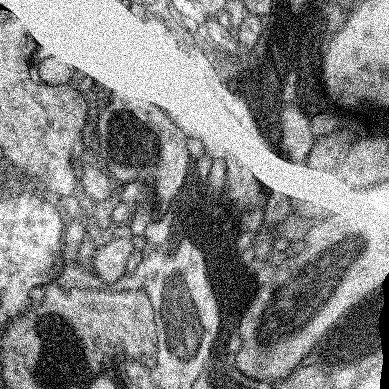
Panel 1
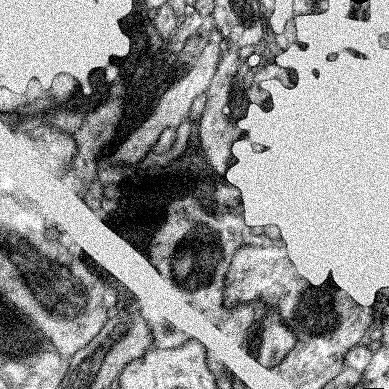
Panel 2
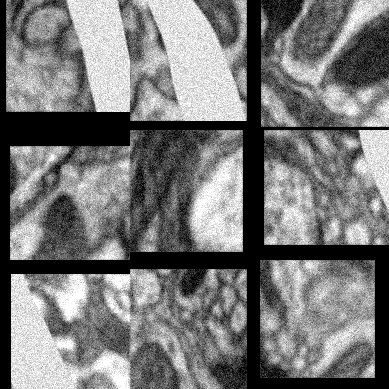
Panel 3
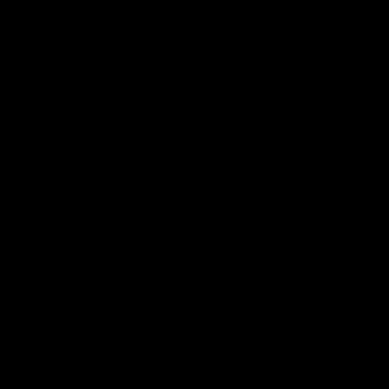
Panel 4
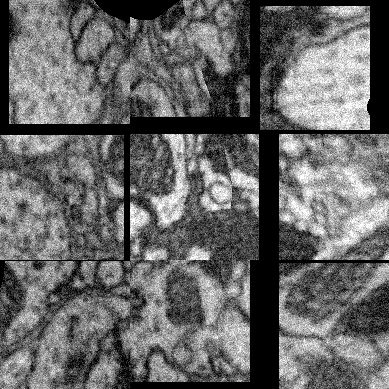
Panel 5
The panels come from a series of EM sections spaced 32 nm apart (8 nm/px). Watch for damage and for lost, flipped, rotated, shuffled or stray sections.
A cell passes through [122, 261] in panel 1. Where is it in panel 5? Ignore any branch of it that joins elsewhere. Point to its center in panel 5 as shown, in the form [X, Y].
[111, 270]

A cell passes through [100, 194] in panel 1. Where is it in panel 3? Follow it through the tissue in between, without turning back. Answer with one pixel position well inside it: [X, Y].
[321, 139]

